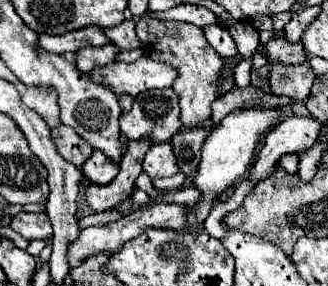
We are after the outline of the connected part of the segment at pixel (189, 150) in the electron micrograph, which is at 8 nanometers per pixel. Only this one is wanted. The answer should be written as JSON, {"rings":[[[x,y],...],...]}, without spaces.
{"rings":[[[205,128],[193,132],[177,132],[169,142],[173,144],[173,152],[177,156],[177,164],[185,176],[197,170],[201,162],[201,146],[207,140],[209,132]]]}

